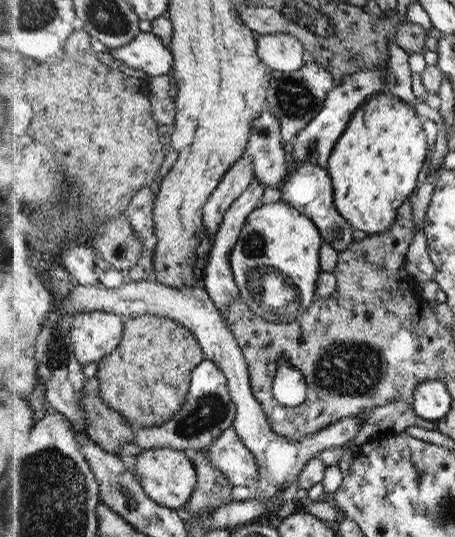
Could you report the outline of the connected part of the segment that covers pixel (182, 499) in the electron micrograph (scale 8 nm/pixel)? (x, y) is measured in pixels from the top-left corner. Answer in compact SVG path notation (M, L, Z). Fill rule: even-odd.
M173 448L145 449L137 456L136 472L153 500L180 512L181 509L189 506L200 482L193 455L190 452Z

